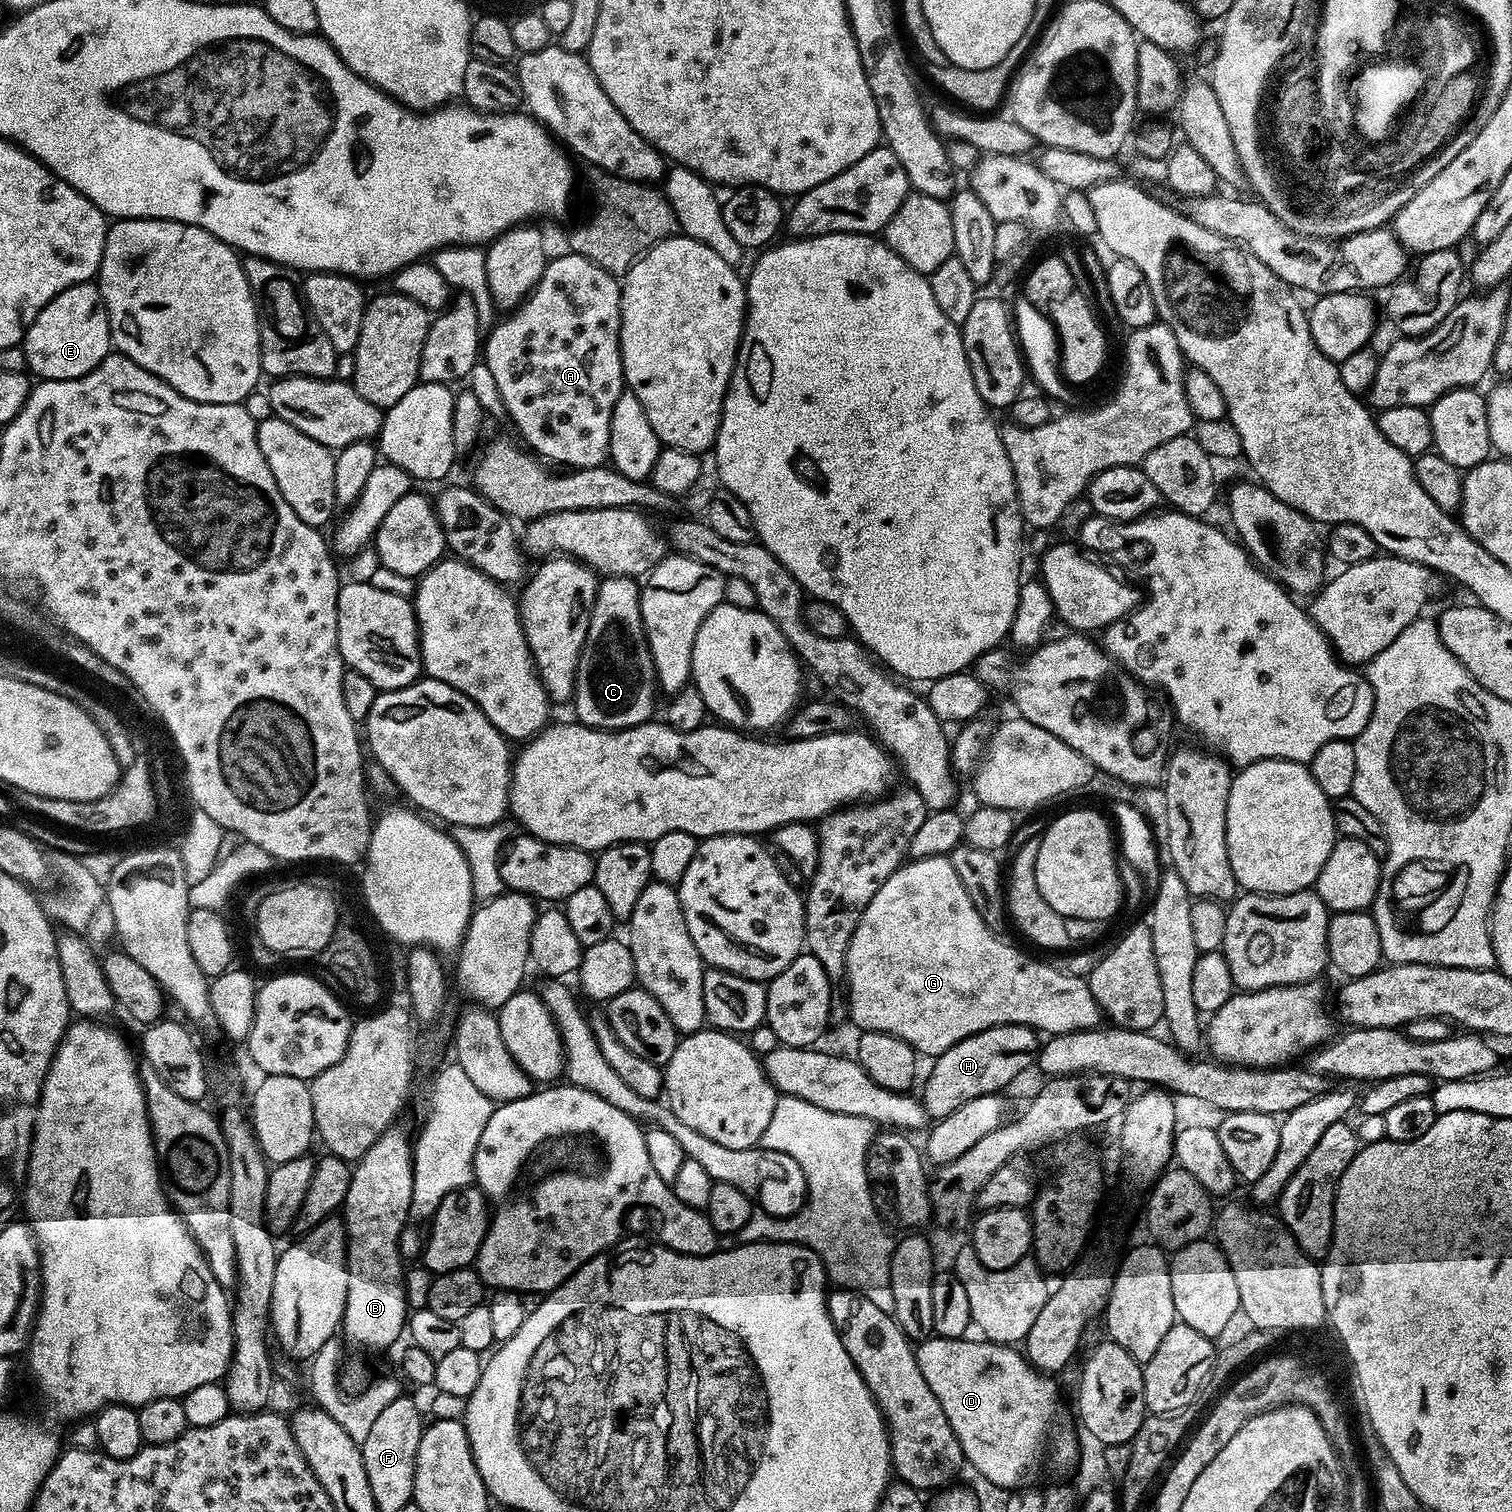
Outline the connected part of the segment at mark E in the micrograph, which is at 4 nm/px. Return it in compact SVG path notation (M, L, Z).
M95 283L75 284L45 306L24 332L22 347L28 372L40 380L69 380L85 376L103 362L113 347L108 311Z

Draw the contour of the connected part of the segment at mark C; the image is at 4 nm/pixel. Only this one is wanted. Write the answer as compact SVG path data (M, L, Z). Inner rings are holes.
M604 576L596 585L596 601L586 642L576 667L575 719L588 728L615 730L647 724L658 697L656 667L644 633L641 585L630 576Z

